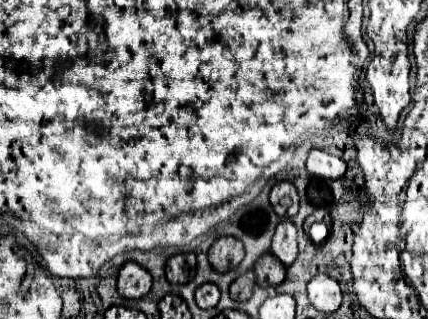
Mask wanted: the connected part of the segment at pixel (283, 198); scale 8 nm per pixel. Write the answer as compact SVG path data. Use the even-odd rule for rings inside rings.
M281 180L277 182L271 192L269 192L269 200L271 200L271 206L273 210L277 212L277 216L281 218L291 218L297 214L299 210L299 196L297 196L297 190L291 182L287 180Z

